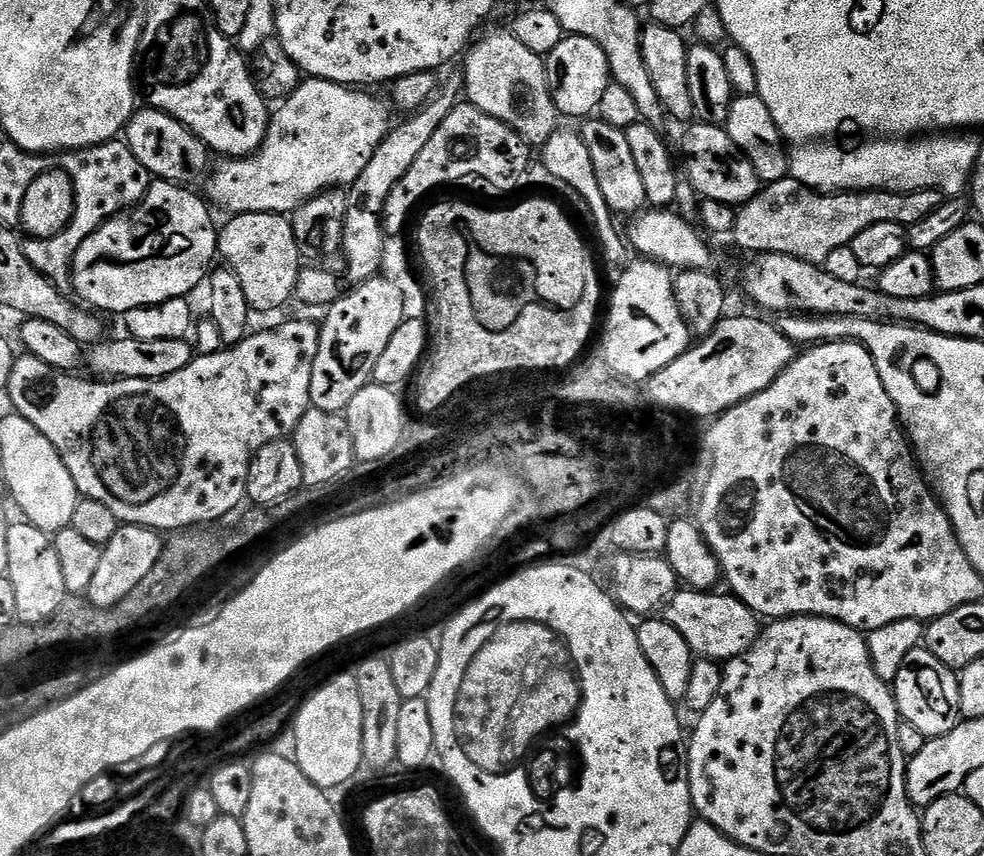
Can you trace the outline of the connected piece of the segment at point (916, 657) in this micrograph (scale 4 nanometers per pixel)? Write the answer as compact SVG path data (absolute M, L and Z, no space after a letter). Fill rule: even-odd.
M923 646L910 650L910 654L906 654L906 662L902 662L902 670L898 670L898 678L894 682L894 695L901 717L907 723L918 726L918 730L922 730L922 734L926 738L941 736L954 730L962 719L958 706L957 673L953 669L947 668L942 662L938 662L938 658L934 658L934 654L930 654Z

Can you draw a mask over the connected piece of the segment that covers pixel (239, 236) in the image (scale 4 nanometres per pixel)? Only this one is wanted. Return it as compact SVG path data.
M241 212L218 232L218 256L238 278L251 311L272 312L296 294L302 257L294 238L291 219L279 212Z

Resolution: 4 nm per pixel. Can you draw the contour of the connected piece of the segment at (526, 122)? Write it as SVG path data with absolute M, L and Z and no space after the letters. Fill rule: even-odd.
M510 30L486 32L467 49L463 57L463 95L467 103L510 126L528 145L544 145L558 130L558 113L550 90L545 57L522 46Z

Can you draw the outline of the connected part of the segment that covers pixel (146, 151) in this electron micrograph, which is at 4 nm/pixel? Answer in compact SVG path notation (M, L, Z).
M137 107L128 120L127 126L124 127L122 139L134 154L134 158L138 158L142 166L146 166L149 177L173 182L192 182L188 180L196 180L200 175L203 177L209 171L210 149L208 145L198 139L182 122L178 122L170 114L157 108Z

